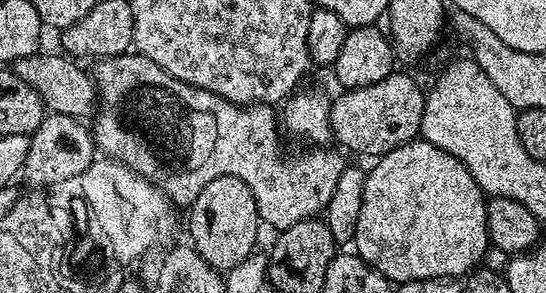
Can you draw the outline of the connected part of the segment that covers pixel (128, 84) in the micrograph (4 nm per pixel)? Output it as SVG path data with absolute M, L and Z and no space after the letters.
M128 51L120 57L105 57L96 60L94 65L97 112L93 117L93 136L98 152L127 165L156 185L175 207L190 207L203 188L213 183L213 179L221 179L221 175L233 175L245 181L256 199L260 222L264 226L272 225L275 231L293 227L293 223L306 217L322 214L329 199L333 199L337 179L341 179L345 167L344 154L338 148L307 147L304 153L282 157L279 154L281 121L272 106L234 105L215 93L169 75L169 71L157 67L153 59L138 51Z

